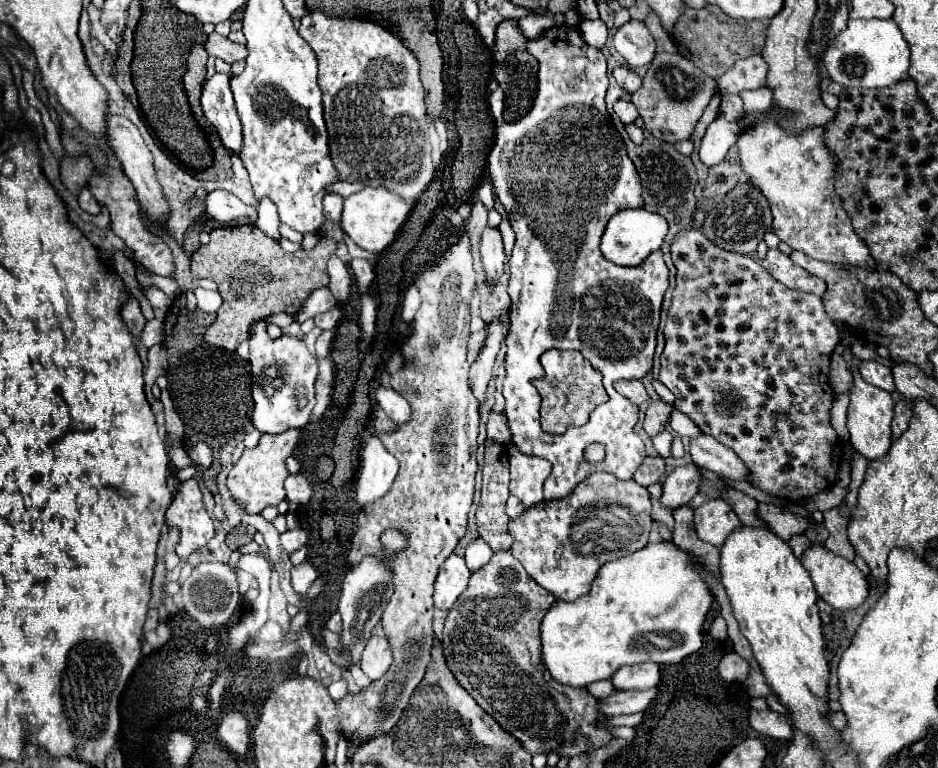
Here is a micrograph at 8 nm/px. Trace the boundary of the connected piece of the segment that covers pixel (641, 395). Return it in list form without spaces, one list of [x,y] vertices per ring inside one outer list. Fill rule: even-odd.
[[[638,379],[618,381],[614,387],[616,387],[616,391],[618,391],[620,395],[624,395],[626,399],[630,399],[634,405],[642,405],[644,401],[648,401],[648,393],[646,393],[642,381],[638,381]]]

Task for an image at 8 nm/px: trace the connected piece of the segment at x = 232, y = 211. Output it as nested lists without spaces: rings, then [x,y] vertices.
[[[216,189],[206,195],[206,211],[212,215],[216,221],[230,221],[236,217],[248,219],[248,223],[256,223],[258,211],[246,203],[242,203],[234,193]]]

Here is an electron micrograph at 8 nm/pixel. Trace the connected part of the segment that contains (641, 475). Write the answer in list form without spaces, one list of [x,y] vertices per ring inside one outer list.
[[[646,457],[638,471],[634,473],[634,481],[648,487],[650,483],[656,483],[658,477],[664,473],[664,459],[662,457]]]

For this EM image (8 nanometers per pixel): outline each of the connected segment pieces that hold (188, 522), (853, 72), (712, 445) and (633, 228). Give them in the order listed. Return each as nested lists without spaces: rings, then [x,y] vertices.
[[[188,479],[178,485],[176,495],[166,509],[164,523],[180,531],[176,555],[182,561],[186,561],[190,553],[202,549],[214,537],[214,523],[206,513],[196,479]]]
[[[850,19],[822,57],[828,77],[842,87],[880,89],[898,83],[906,77],[910,63],[908,43],[892,19]]]
[[[700,433],[698,437],[690,439],[690,455],[698,467],[706,467],[720,477],[744,479],[748,475],[748,469],[738,459],[738,455],[706,433]]]
[[[626,209],[616,213],[608,221],[600,249],[608,261],[616,265],[632,267],[632,265],[640,265],[652,251],[658,251],[666,233],[668,233],[668,223],[658,213],[650,213],[646,209]]]

